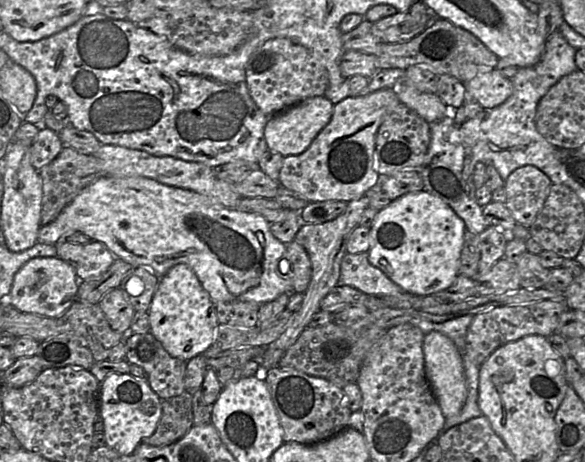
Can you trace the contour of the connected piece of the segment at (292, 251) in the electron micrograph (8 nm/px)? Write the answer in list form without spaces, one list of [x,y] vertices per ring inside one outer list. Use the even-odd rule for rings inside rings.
[[[293,240],[286,244],[283,257],[291,263],[291,271],[283,275],[291,278],[295,292],[304,294],[312,277],[312,264],[307,251],[297,240]]]

